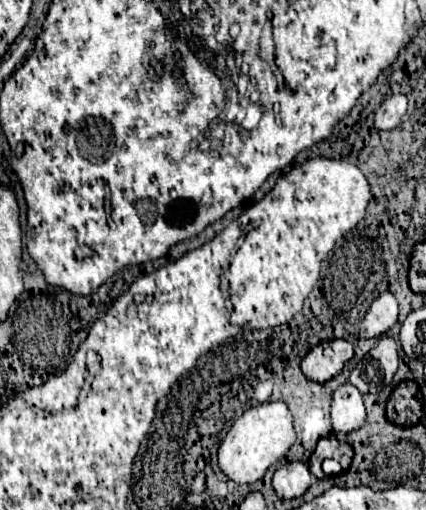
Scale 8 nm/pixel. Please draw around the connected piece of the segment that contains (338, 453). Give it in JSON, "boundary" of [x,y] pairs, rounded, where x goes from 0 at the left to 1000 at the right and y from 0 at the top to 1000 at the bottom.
{"boundary":[[[782,857],[782,861],[754,861],[754,865],[744,869],[744,880],[735,884],[735,892],[730,892],[730,900],[725,900],[725,924],[730,924],[739,935],[749,935],[749,939],[768,935],[768,931],[758,927],[758,920],[754,920],[758,900],[786,900],[786,904],[800,908],[805,924],[815,924],[819,912],[824,912],[824,900],[829,900],[829,880],[824,880],[819,869],[796,865],[791,857]]]}

